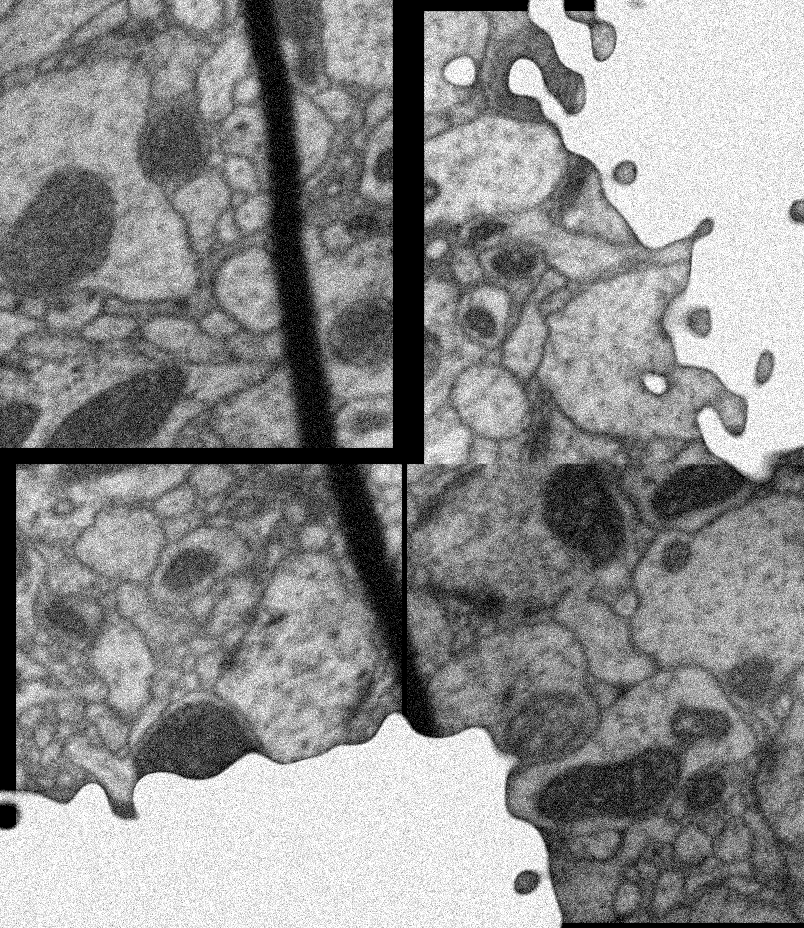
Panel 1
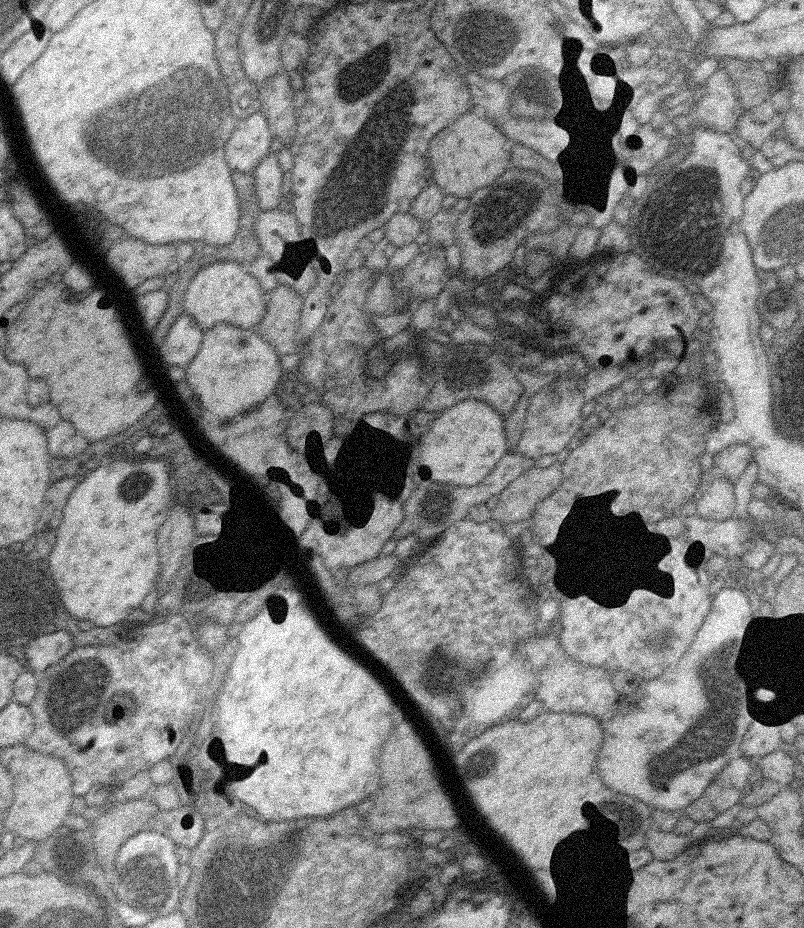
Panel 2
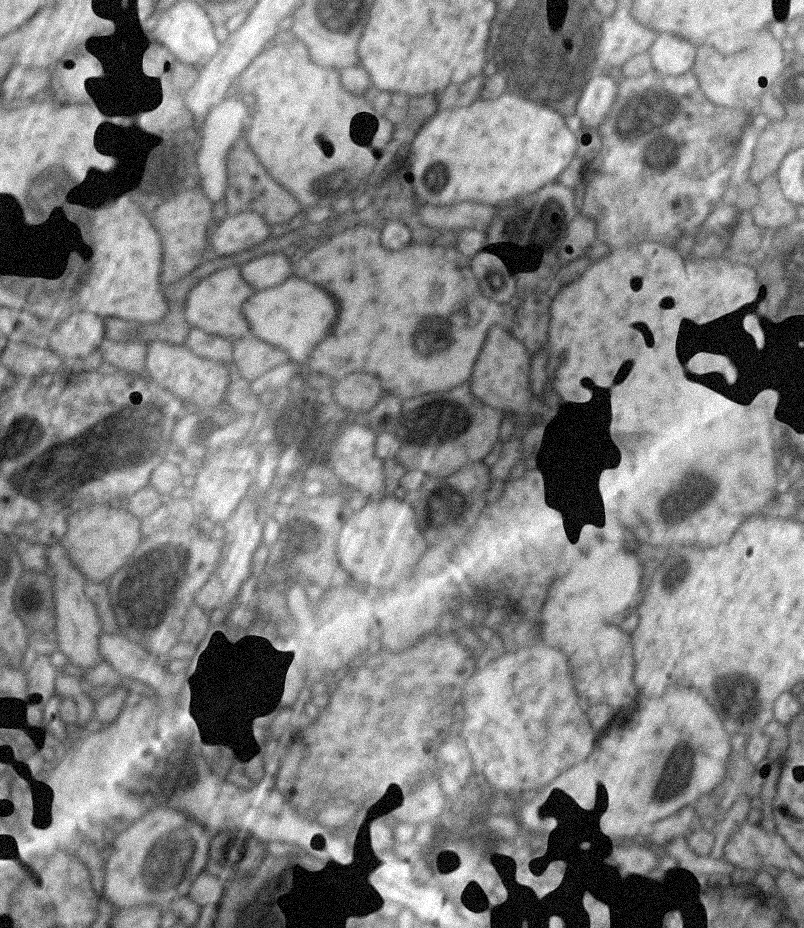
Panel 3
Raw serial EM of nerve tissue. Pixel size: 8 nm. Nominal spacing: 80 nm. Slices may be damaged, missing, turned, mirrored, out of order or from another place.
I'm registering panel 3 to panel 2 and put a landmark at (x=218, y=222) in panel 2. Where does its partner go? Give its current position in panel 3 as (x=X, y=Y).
(x=152, y=300)

